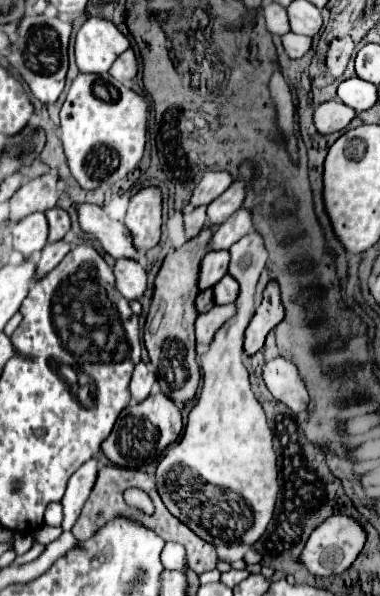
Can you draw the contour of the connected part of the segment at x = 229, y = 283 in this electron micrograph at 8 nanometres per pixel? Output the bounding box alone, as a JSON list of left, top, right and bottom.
[214,275,238,305]

